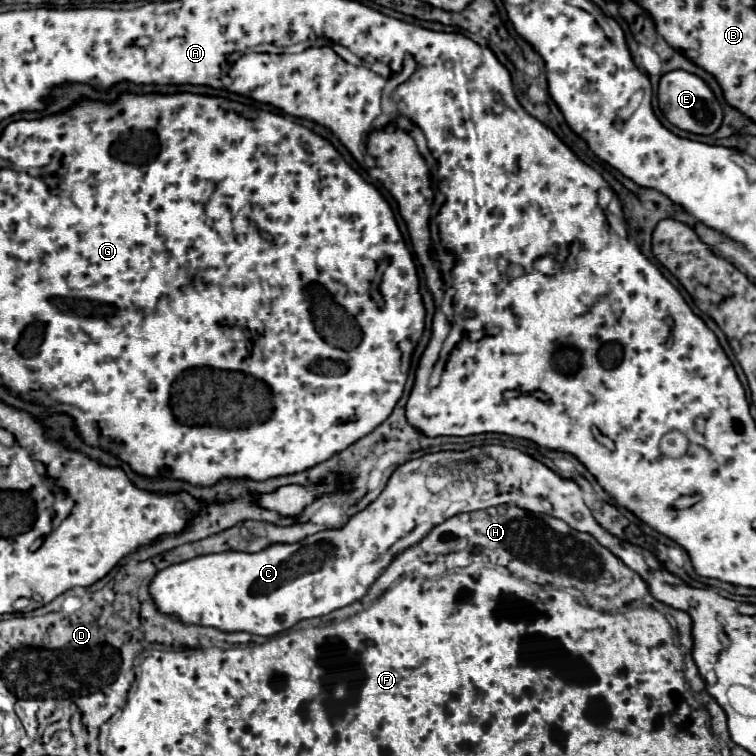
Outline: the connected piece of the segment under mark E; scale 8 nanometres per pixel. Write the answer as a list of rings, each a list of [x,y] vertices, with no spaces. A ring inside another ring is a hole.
[[[674,69],[662,75],[658,87],[658,101],[666,119],[684,131],[696,135],[712,135],[722,123],[722,107],[714,97],[712,89],[698,75],[688,73],[684,69]]]

